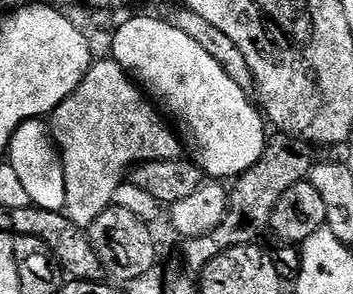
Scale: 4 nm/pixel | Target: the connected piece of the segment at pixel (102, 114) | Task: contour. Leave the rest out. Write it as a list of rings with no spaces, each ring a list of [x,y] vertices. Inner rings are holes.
[[[95,61],[91,65],[88,73],[82,78],[82,83],[52,111],[48,118],[54,145],[62,155],[62,167],[66,181],[64,213],[72,220],[72,224],[89,228],[96,220],[96,216],[100,216],[100,212],[107,210],[113,203],[116,190],[124,183],[128,172],[134,167],[144,162],[155,162],[161,158],[183,157],[183,143],[171,127],[171,131],[166,127],[165,121],[167,122],[167,119],[159,113],[155,103],[139,89],[135,79],[127,74],[119,62]]]

